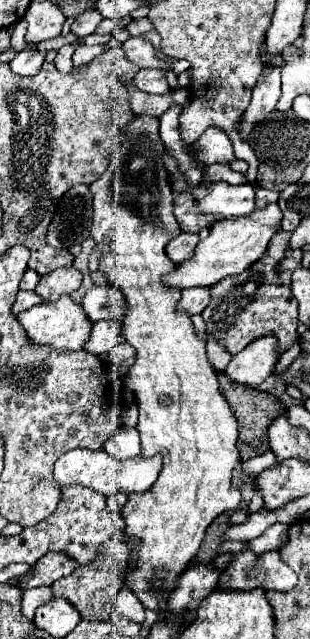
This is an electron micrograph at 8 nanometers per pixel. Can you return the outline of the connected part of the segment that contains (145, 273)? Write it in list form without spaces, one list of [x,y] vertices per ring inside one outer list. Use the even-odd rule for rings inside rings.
[[[136,116],[128,124],[126,140],[112,152],[108,170],[90,184],[94,194],[94,222],[92,238],[96,244],[108,242],[100,256],[98,270],[108,276],[110,286],[118,288],[128,300],[128,314],[124,320],[124,336],[136,348],[136,362],[126,376],[126,388],[134,392],[140,408],[138,432],[142,438],[142,456],[162,454],[164,466],[154,486],[144,494],[130,494],[122,516],[126,520],[126,536],[138,538],[136,560],[128,570],[128,588],[142,602],[146,610],[164,614],[170,594],[176,588],[178,576],[186,570],[188,562],[196,556],[206,528],[222,512],[236,510],[242,502],[238,488],[232,486],[230,476],[240,462],[236,440],[238,424],[230,412],[228,402],[222,398],[218,388],[216,370],[210,366],[206,356],[206,344],[194,334],[194,326],[188,314],[176,312],[180,290],[170,290],[162,284],[162,276],[172,272],[176,264],[166,256],[166,244],[176,238],[182,230],[172,214],[172,188],[168,172],[162,160],[164,144],[158,136],[158,118]]]

